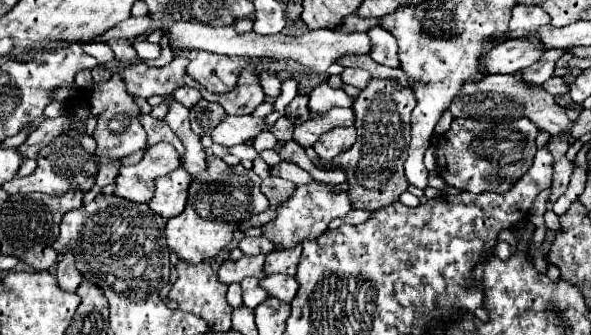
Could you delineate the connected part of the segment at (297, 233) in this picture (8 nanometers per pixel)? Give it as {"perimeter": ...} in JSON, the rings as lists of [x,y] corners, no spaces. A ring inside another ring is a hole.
{"perimeter":[[[314,181],[310,185],[300,185],[296,189],[296,193],[286,203],[282,203],[278,207],[276,219],[262,227],[264,237],[276,245],[282,245],[282,247],[296,247],[304,239],[316,239],[318,235],[328,231],[330,219],[344,217],[352,209],[348,195],[332,193],[332,187],[334,185],[326,185],[326,183],[318,183],[318,181]]]}

